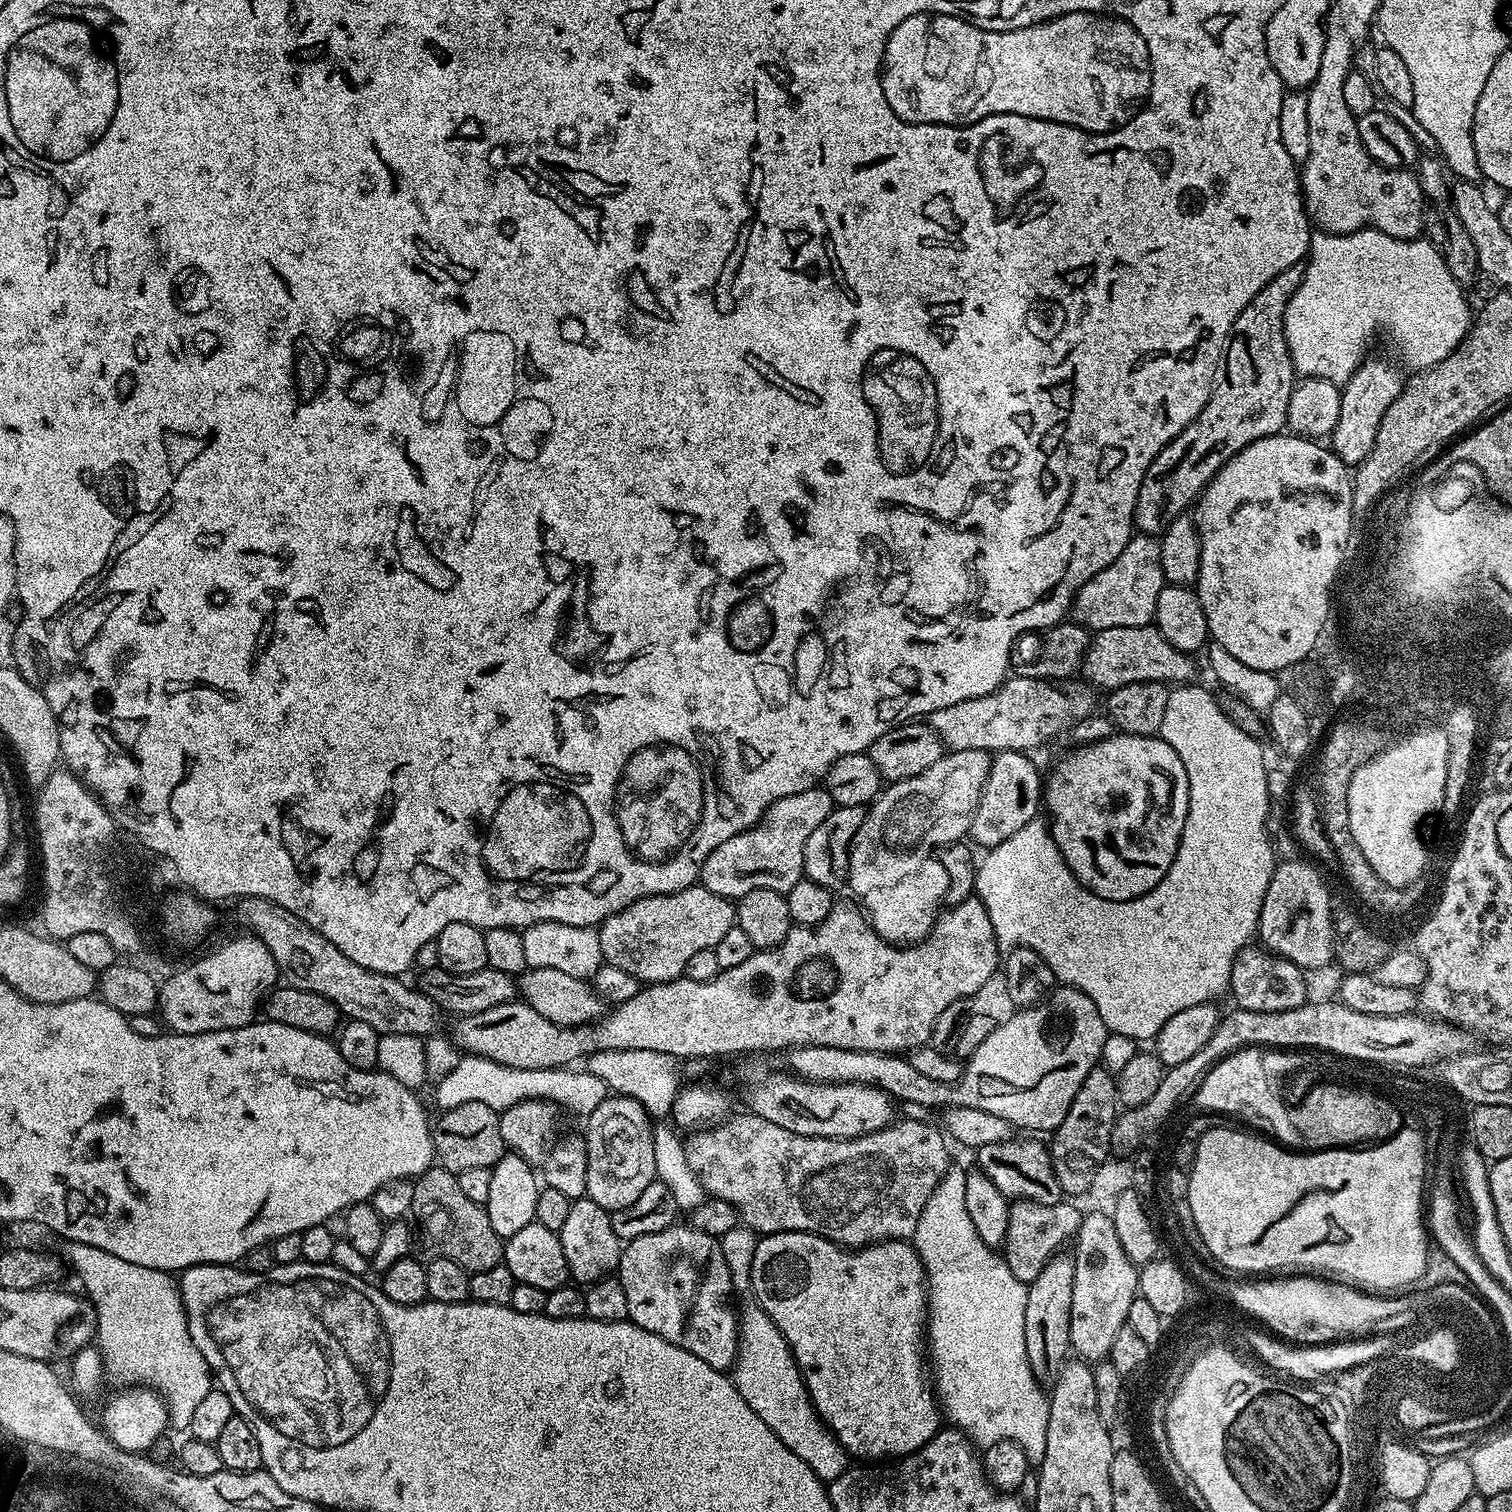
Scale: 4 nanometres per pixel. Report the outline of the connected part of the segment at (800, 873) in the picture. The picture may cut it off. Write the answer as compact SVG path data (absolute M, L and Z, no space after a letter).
M823 786L802 790L802 794L790 794L790 798L778 798L753 828L739 832L729 841L722 842L718 850L708 853L700 865L699 883L706 890L733 902L750 894L750 890L778 890L787 894L799 880L805 879L806 842L816 827L826 822L833 807L830 794Z

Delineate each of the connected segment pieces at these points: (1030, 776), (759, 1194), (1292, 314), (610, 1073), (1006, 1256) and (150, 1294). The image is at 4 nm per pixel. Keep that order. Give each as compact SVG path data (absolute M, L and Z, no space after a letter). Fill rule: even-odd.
M997 752L992 756L990 774L972 819L970 840L973 845L981 844L984 850L998 846L1018 834L1026 822L1037 819L1039 812L1036 811L1042 808L1042 772L1040 776L1032 758L1022 752Z
M743 1114L744 1116L729 1115L723 1122L711 1126L705 1126L691 1133L684 1145L684 1157L694 1170L697 1185L709 1192L712 1200L728 1202L736 1209L739 1219L747 1227L757 1234L770 1232L809 1232L815 1236L825 1236L835 1244L849 1250L863 1248L869 1244L879 1244L881 1240L903 1240L915 1237L918 1218L922 1218L922 1210L926 1210L926 1202L930 1202L930 1194L942 1182L942 1178L948 1173L950 1161L948 1161L949 1141L945 1133L939 1127L924 1124L922 1121L912 1121L905 1118L897 1119L888 1127L871 1132L865 1136L855 1136L849 1140L835 1140L834 1138L818 1138L817 1136L803 1136L802 1134L790 1134L790 1130L782 1130L782 1126L774 1126L774 1122L766 1122L766 1118Z
M1363 228L1357 232L1347 232L1341 236L1336 232L1326 232L1323 230L1313 231L1312 247L1306 257L1306 263L1303 265L1304 277L1298 286L1298 290L1294 290L1294 294L1286 306L1286 314L1284 315L1284 337L1286 338L1286 346L1290 352L1292 366L1301 377L1326 379L1330 383L1339 386L1347 384L1348 379L1356 373L1358 365L1369 355L1368 343L1370 343L1379 332L1385 332L1385 334L1396 343L1396 352L1400 355L1401 360L1399 360L1399 363L1403 365L1405 369L1407 369L1406 367L1412 368L1408 370L1432 368L1438 362L1442 362L1451 352L1455 352L1456 349L1463 344L1464 337L1468 335L1470 325L1473 323L1474 312L1468 309L1468 300L1464 297L1465 289L1450 274L1448 263L1444 260L1441 249L1437 247L1437 245L1435 248L1430 241L1424 239L1425 238L1399 240L1398 238L1390 238L1390 234L1382 234L1377 228Z
M650 1050L596 1051L584 1060L585 1071L602 1079L615 1095L634 1098L654 1120L667 1119L672 1113L682 1082L678 1078L678 1064L677 1057Z
M1018 1200L1009 1207L1008 1221L1006 1222L1006 1238L1002 1245L1002 1259L1008 1263L1008 1269L1014 1274L1014 1278L1021 1280L1024 1285L1032 1284L1042 1274L1046 1262L1050 1262L1053 1256L1063 1249L1060 1247L1067 1240L1069 1243L1075 1237L1076 1232L1080 1228L1082 1212L1079 1212L1072 1204L1075 1203L1038 1204L1033 1200Z
M64 1240L58 1250L58 1256L69 1269L76 1271L78 1279L84 1283L87 1299L96 1310L96 1335L94 1337L95 1347L100 1353L102 1368L105 1373L108 1372L114 1379L120 1383L120 1386L143 1386L151 1388L152 1391L158 1393L164 1400L164 1404L168 1407L168 1422L174 1429L187 1430L190 1426L190 1417L194 1415L194 1409L202 1402L202 1398L206 1398L206 1394L214 1386L214 1377L212 1369L208 1367L206 1358L202 1358L202 1352L194 1346L194 1342L190 1338L190 1330L186 1322L184 1307L180 1301L180 1290L177 1281L173 1279L169 1273L160 1272L156 1268L147 1268L146 1266L134 1266L130 1262L125 1262L122 1258L114 1258L114 1254L106 1254L106 1250L98 1250L98 1246L86 1246L82 1242L74 1242L73 1240Z

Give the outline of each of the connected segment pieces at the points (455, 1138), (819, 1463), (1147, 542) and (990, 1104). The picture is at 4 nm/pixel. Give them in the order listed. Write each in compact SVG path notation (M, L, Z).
M466 1102L439 1113L440 1121L435 1121L432 1129L432 1150L439 1167L458 1174L462 1170L476 1167L493 1168L506 1155L506 1147L499 1129L498 1112L480 1102Z
M759 1306L751 1307L745 1312L741 1311L738 1316L740 1338L736 1345L736 1363L730 1369L730 1379L735 1384L738 1394L746 1398L746 1406L750 1406L750 1410L754 1410L754 1414L758 1414L758 1418L762 1418L762 1422L766 1422L766 1426L770 1426L770 1430L778 1434L786 1450L798 1454L798 1458L802 1458L802 1462L806 1462L806 1466L814 1470L819 1480L825 1482L836 1480L849 1467L850 1457L836 1440L835 1434L821 1422L816 1407L808 1396L804 1380L800 1377L800 1368L796 1365L796 1359L792 1357L786 1338Z
M1133 535L1127 546L1076 595L1074 616L1089 630L1114 626L1142 626L1152 624L1158 606L1158 594L1166 587L1160 561L1160 545L1153 537Z
M1067 986L1053 988L1048 999L1037 1004L1036 1007L1021 1008L1011 1014L1013 1016L1005 1024L1004 1021L997 1023L995 1030L990 1034L990 1038L986 1038L986 1042L982 1042L982 1046L978 1046L978 1050L974 1050L972 1057L963 1065L959 1080L955 1084L947 1085L946 1092L948 1092L949 1100L947 1103L958 1108L986 1110L986 1114L998 1114L998 1118L1006 1118L1017 1129L1029 1128L1032 1131L1029 1133L1032 1134L1040 1134L1036 1132L1048 1134L1059 1126L1062 1118L1066 1118L1066 1110L1070 1110L1070 1102L1074 1102L1074 1094L1078 1094L1078 1086L1082 1086L1086 1074L1090 1074L1090 1070L1101 1063L1102 1046L1110 1033L1098 1014L1098 1006L1094 1006L1092 999L1085 992Z

